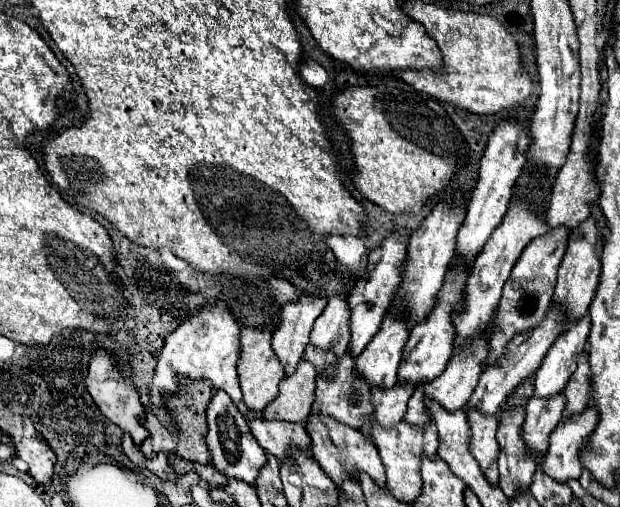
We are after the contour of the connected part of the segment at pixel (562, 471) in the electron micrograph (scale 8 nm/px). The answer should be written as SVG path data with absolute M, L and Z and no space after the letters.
M585 409L577 419L559 423L549 439L549 449L541 459L541 469L545 475L559 483L567 483L571 479L579 479L581 463L579 463L579 447L583 447L589 433L595 429L597 411Z

